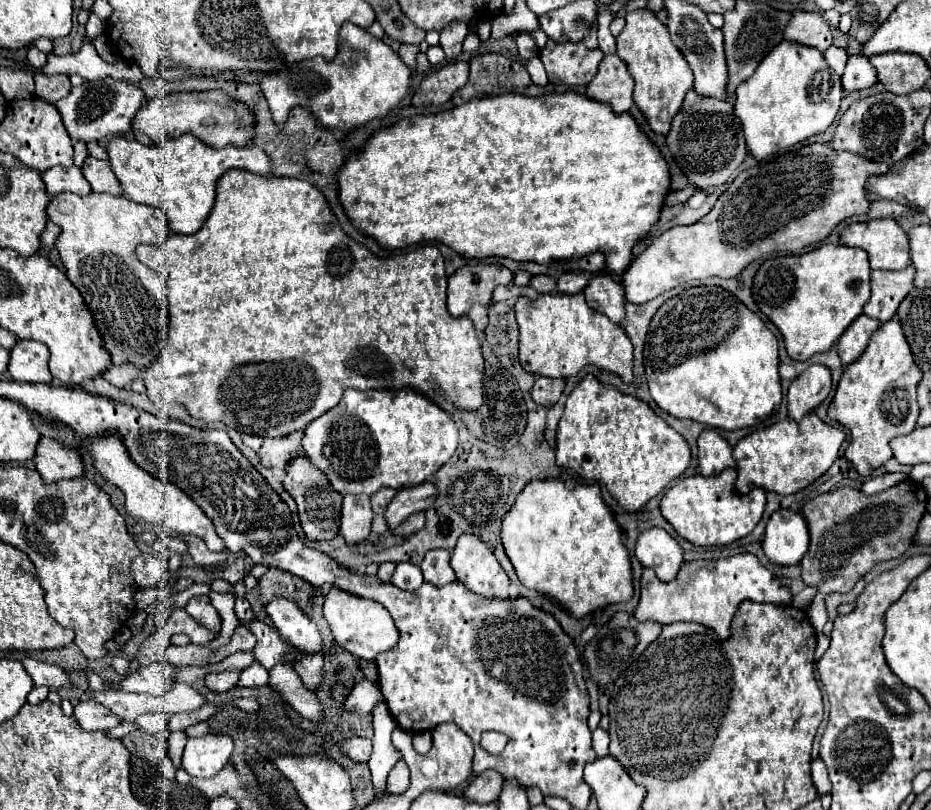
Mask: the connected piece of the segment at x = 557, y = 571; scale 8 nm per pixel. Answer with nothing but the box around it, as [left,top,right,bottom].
[501,479,635,619]

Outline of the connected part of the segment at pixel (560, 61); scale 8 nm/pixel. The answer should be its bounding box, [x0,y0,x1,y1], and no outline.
[539,37,605,87]

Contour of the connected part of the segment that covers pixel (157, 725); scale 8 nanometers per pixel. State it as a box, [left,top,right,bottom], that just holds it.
[135,713,169,735]

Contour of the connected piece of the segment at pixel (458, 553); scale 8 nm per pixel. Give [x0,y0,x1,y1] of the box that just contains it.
[451,535,509,599]

